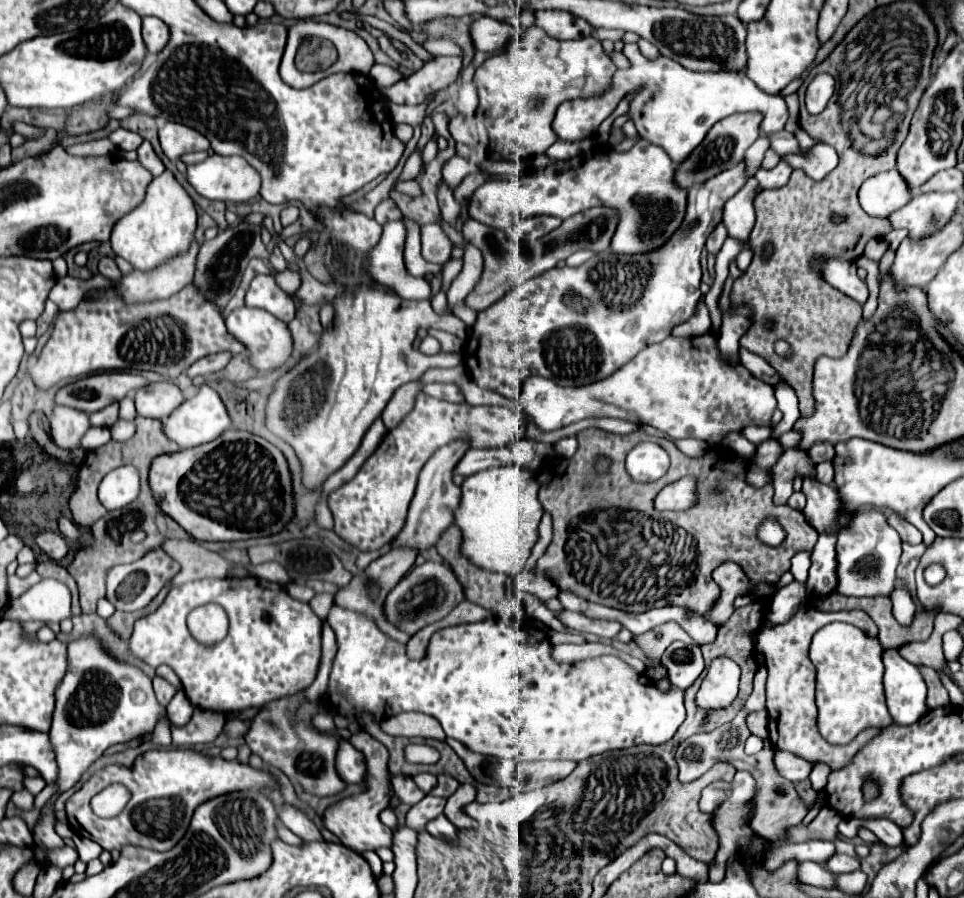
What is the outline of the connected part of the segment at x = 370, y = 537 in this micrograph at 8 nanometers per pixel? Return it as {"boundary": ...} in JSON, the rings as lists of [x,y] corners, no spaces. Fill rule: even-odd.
{"boundary":[[[420,392],[414,410],[382,438],[382,442],[378,444],[374,454],[362,464],[358,474],[328,496],[328,504],[334,514],[334,532],[348,544],[356,546],[358,550],[380,550],[384,544],[390,544],[396,538],[396,534],[402,530],[410,500],[416,490],[418,472],[438,448],[462,438],[470,444],[470,448],[502,448],[506,444],[518,442],[524,436],[526,436],[526,426],[520,414],[508,406],[470,406],[468,402],[456,404]]]}

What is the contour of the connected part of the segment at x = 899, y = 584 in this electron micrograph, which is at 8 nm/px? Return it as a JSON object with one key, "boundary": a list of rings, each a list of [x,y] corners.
{"boundary":[[[896,580],[894,590],[890,594],[890,600],[892,600],[894,618],[902,624],[910,624],[912,618],[914,618],[914,612],[916,612],[916,604],[914,604],[914,598],[912,598],[906,582]]]}

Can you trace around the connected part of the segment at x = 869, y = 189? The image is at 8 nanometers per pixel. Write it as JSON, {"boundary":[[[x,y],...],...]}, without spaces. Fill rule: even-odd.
{"boundary":[[[890,170],[868,178],[858,190],[858,200],[866,214],[886,218],[910,200],[910,192],[898,170]]]}

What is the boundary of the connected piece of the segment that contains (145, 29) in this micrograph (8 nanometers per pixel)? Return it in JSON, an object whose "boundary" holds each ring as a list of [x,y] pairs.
{"boundary":[[[154,16],[142,18],[142,38],[144,38],[144,44],[150,54],[158,54],[158,50],[162,50],[162,46],[166,46],[168,36],[170,36],[168,28],[162,20],[158,20]]]}

